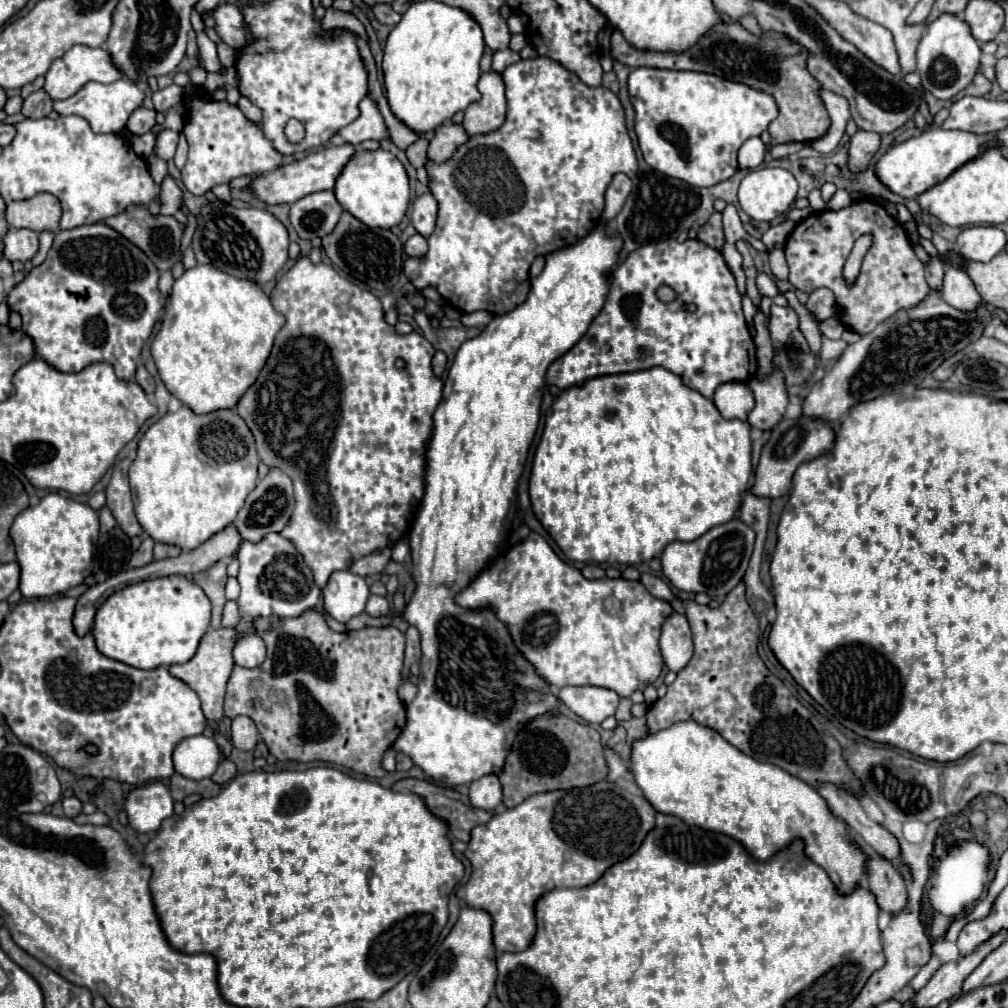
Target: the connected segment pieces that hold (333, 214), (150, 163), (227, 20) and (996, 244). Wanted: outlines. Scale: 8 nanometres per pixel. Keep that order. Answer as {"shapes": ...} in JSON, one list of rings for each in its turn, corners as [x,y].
{"shapes":[[[[323,190],[309,194],[291,204],[291,224],[301,238],[313,240],[327,236],[339,222],[343,208],[335,198],[333,190]]],[[[153,154],[147,158],[147,166],[155,183],[160,184],[167,175],[168,167],[166,161]]],[[[221,4],[213,8],[213,18],[215,18],[215,32],[219,38],[229,44],[231,48],[239,50],[249,42],[249,34],[245,28],[243,14],[235,4]]],[[[971,226],[957,236],[955,250],[967,260],[989,262],[1005,248],[1005,242],[1007,236],[997,226]]]]}

